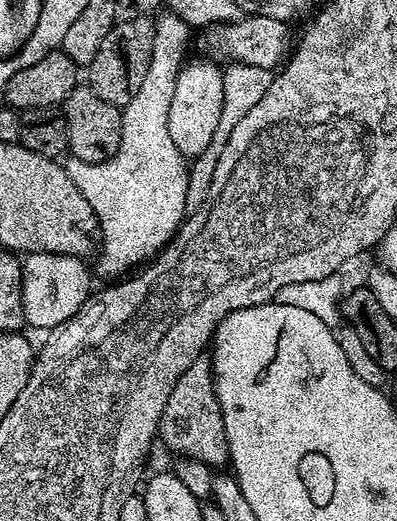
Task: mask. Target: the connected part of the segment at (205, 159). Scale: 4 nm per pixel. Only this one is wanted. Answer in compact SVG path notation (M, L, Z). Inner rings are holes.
M231 62L222 69L222 73L223 105L221 106L221 122L217 122L217 131L213 133L213 142L209 142L209 146L205 146L205 150L201 150L201 154L197 154L190 161L187 169L185 206L188 213L196 212L203 207L209 194L209 186L213 182L213 174L217 170L217 162L221 158L221 150L225 150L225 142L229 142L229 134L233 134L233 126L237 126L237 122L241 122L241 118L245 118L245 114L249 114L249 110L253 110L253 106L257 106L257 102L261 102L261 98L265 98L265 90L269 90L273 79L272 73L268 69L252 64Z

